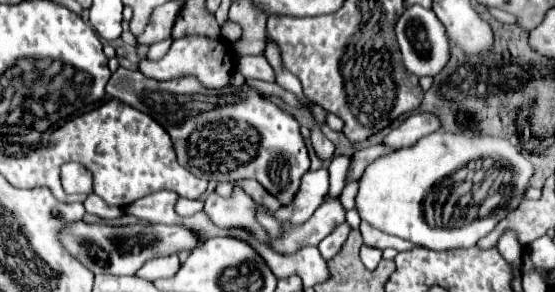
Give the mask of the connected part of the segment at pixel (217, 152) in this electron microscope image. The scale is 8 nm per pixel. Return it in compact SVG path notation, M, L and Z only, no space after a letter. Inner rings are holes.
M119 67L111 75L105 91L163 125L173 141L179 165L201 179L255 179L273 197L277 197L281 207L287 207L299 191L301 177L309 171L311 161L305 141L299 133L297 119L249 85L209 91L197 81L197 77L157 81L145 77L141 71ZM225 93L233 97L231 103L197 111L197 101L203 99L203 95L213 95L219 99Z

